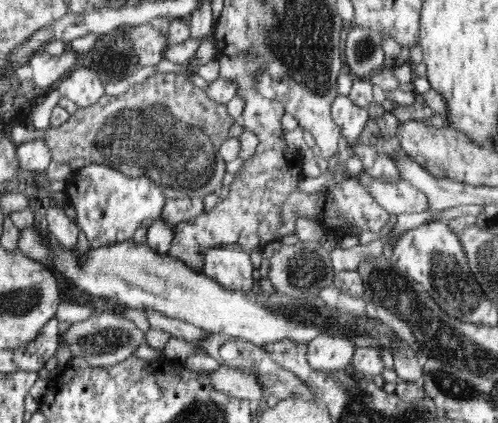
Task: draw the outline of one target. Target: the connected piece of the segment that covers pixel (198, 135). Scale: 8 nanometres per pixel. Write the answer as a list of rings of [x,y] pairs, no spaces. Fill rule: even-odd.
[[[168,72],[159,73],[158,75],[150,77],[150,79],[144,80],[141,84],[134,85],[134,87],[128,89],[128,91],[121,96],[112,96],[104,93],[103,96],[92,105],[78,108],[62,125],[48,129],[43,139],[50,149],[51,159],[55,162],[68,164],[73,159],[80,157],[80,159],[85,159],[87,163],[100,163],[110,166],[115,170],[120,170],[128,177],[137,178],[146,176],[150,181],[154,181],[162,190],[166,200],[192,198],[192,195],[194,195],[194,198],[202,199],[206,197],[206,195],[210,195],[210,193],[223,191],[222,179],[224,179],[224,173],[226,173],[226,160],[220,155],[220,151],[224,141],[229,139],[228,133],[230,133],[230,127],[232,127],[234,123],[242,124],[242,115],[237,119],[237,122],[234,121],[232,116],[228,114],[228,107],[226,104],[212,100],[211,97],[208,97],[208,94],[204,92],[204,89],[201,89],[192,83],[192,81],[188,80],[186,74]],[[136,119],[140,119],[140,123],[142,123],[140,129],[136,127]]]

